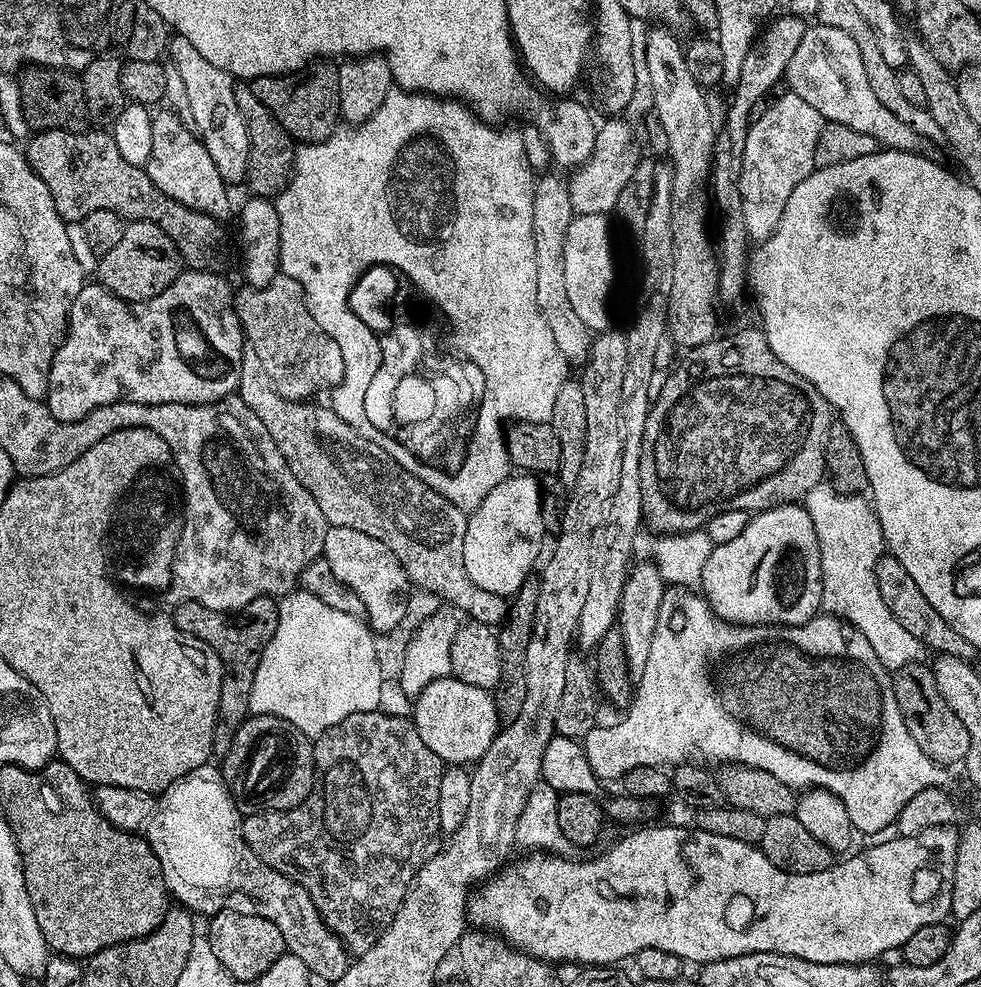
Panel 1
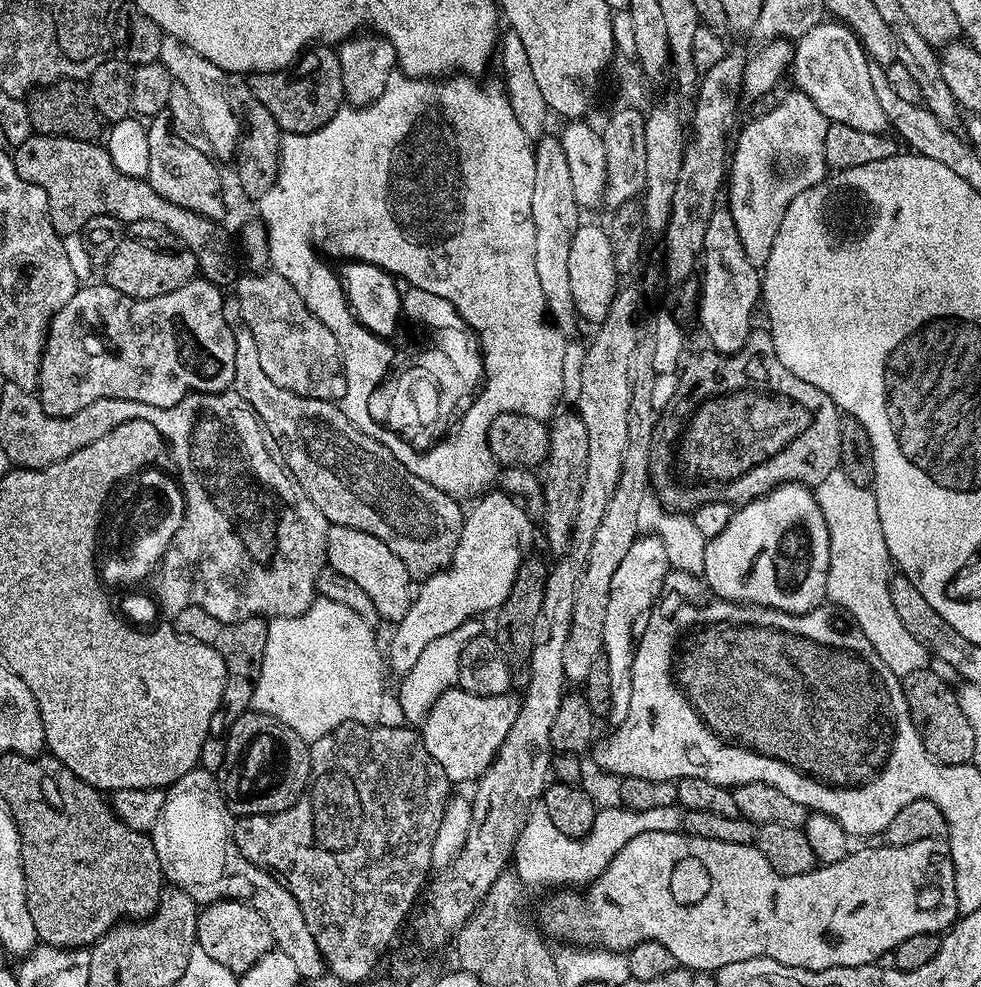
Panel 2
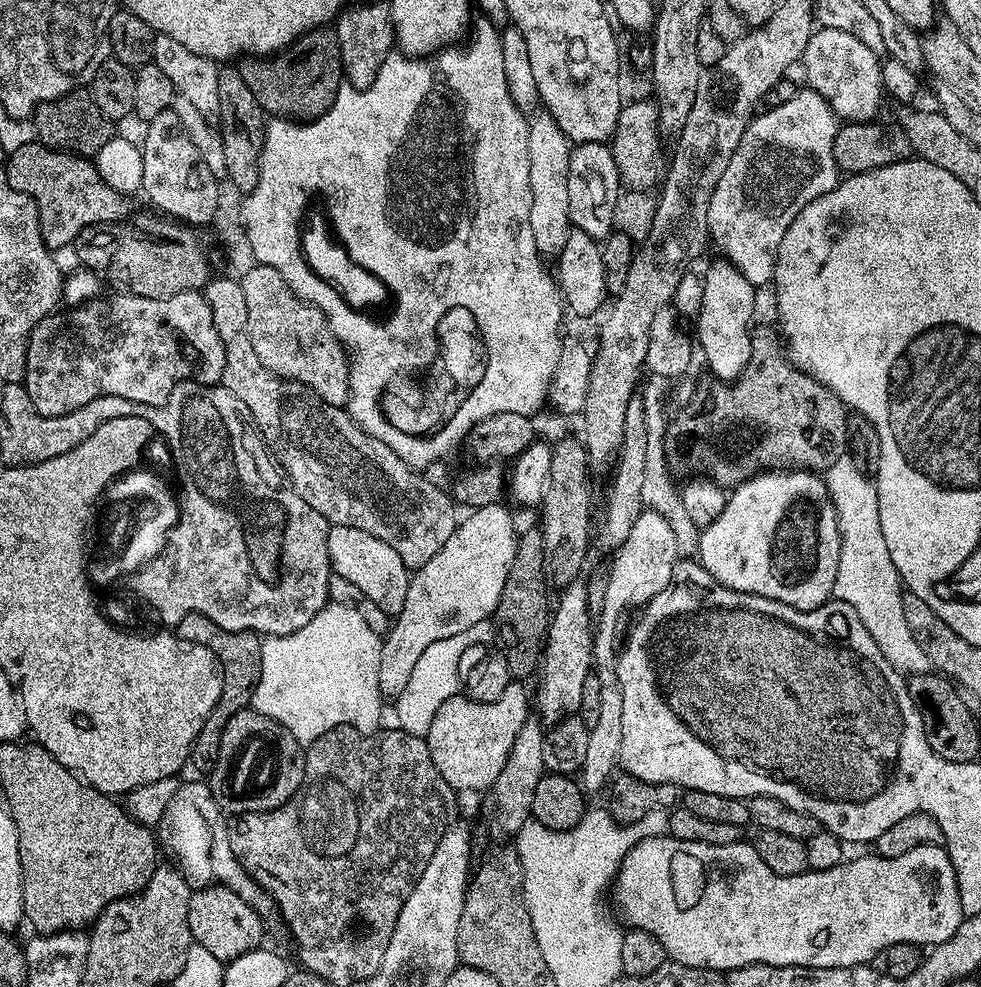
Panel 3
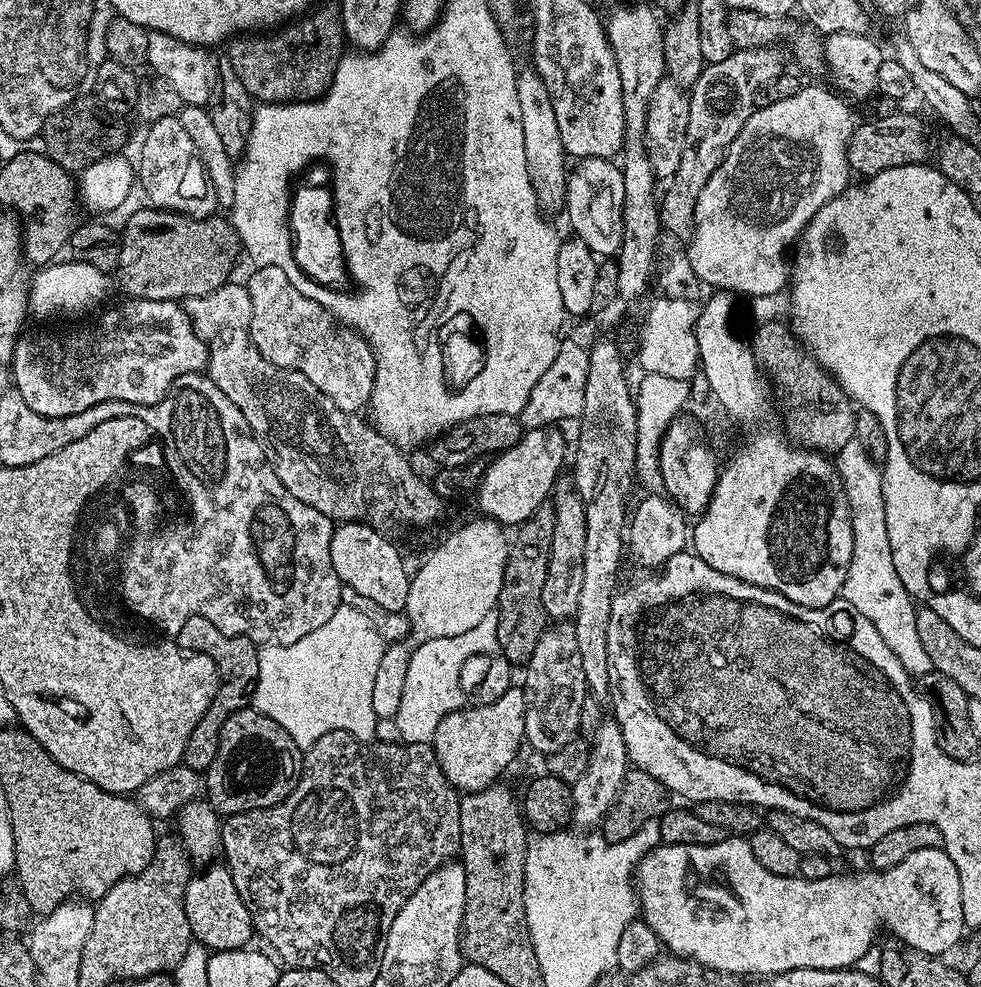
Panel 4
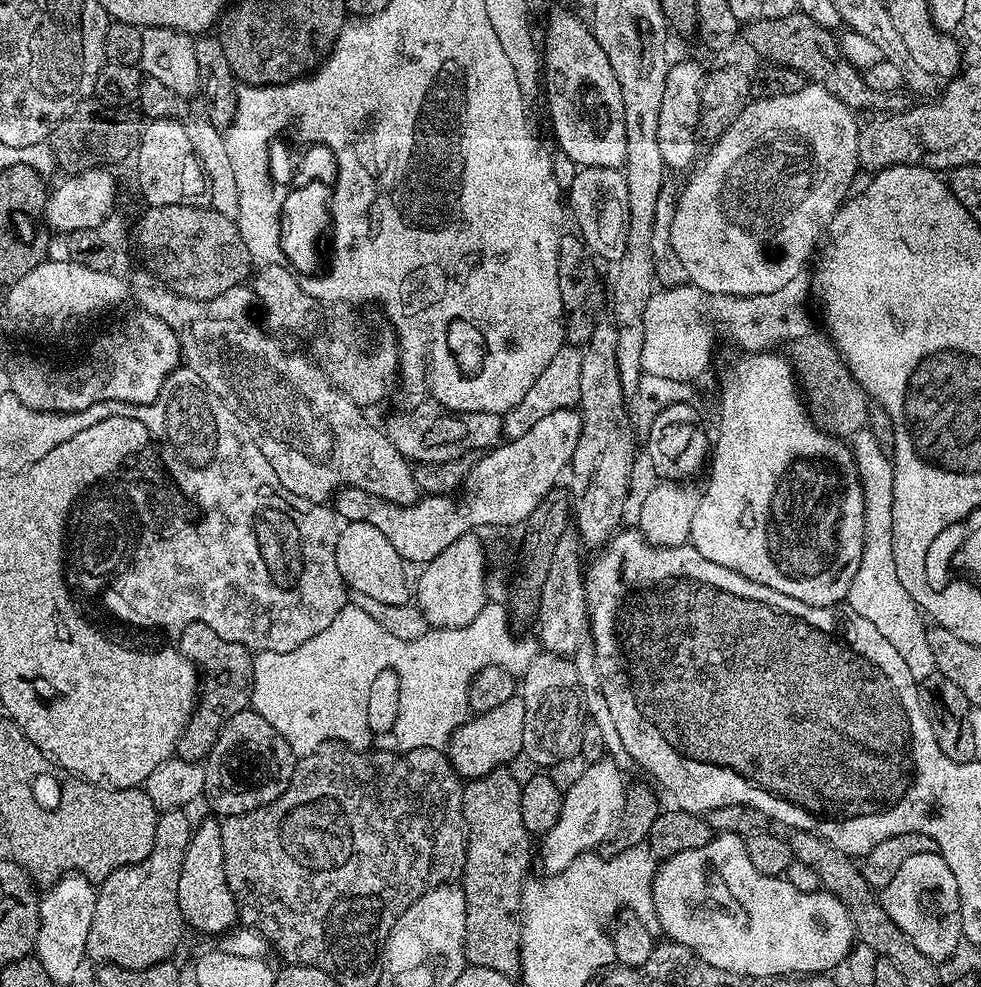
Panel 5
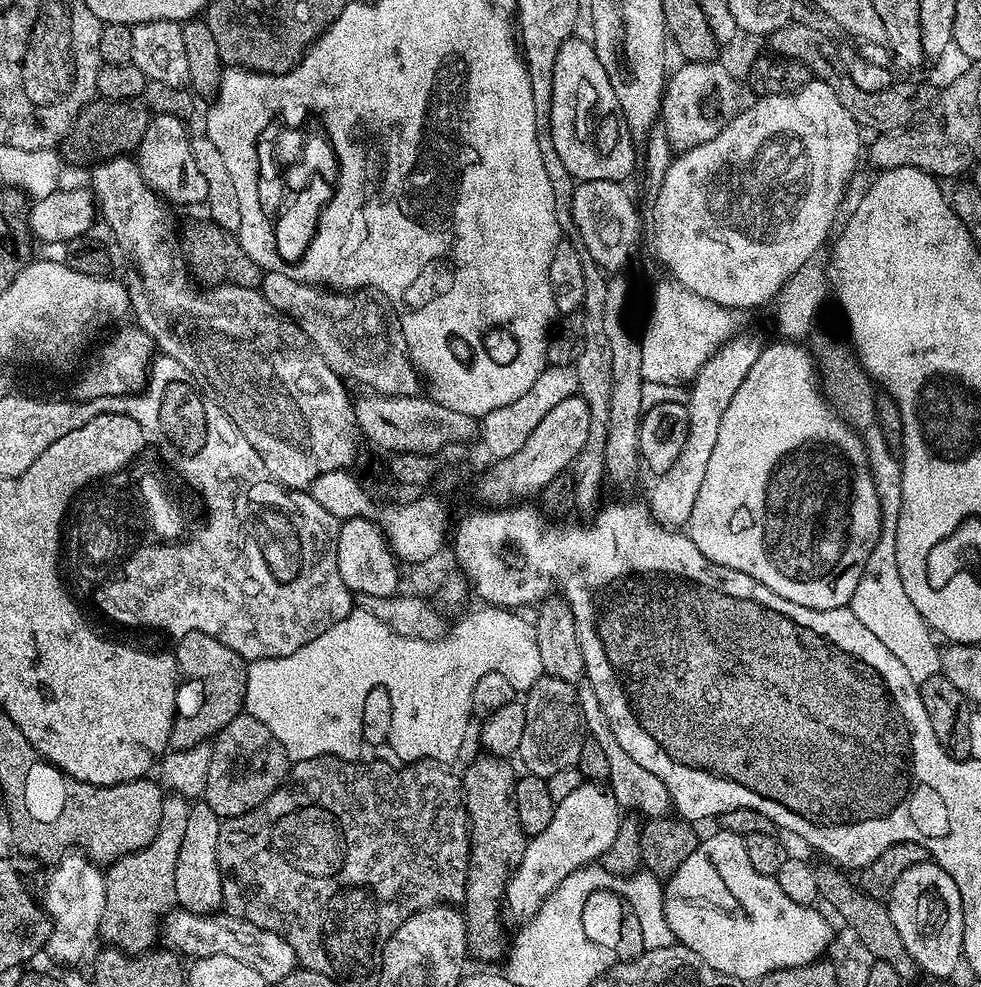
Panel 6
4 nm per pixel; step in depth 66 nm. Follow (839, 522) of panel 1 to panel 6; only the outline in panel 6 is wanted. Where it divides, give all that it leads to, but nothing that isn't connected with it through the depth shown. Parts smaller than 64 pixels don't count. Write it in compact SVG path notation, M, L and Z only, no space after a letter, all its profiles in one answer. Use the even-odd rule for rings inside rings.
M873 426L863 433L864 445L868 448L868 460L872 463L872 476L876 479L876 489L880 499L880 537L862 570L858 590L854 590L851 610L854 618L906 666L910 678L916 684L940 672L940 648L928 623L918 614L914 602L906 595L902 587L902 578L898 578L898 550L896 549L896 527L898 514L902 510L902 474L900 456L892 453L889 437L880 433L879 427Z

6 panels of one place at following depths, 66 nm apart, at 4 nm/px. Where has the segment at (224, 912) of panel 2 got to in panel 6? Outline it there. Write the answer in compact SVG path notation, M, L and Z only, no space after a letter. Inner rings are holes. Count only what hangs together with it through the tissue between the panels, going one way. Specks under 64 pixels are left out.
M196 802L189 807L186 818L186 831L182 837L182 846L178 849L178 866L174 866L174 894L176 904L183 911L198 914L212 914L223 905L222 882L216 843L222 818L210 810L203 802Z

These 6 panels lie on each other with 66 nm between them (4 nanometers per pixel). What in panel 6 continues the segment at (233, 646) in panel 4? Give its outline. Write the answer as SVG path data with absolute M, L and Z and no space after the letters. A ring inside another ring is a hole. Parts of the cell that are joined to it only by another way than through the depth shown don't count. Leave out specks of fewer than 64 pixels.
M201 632L179 637L174 644L174 655L179 675L192 681L179 689L178 696L183 702L177 703L168 743L173 749L189 748L211 741L235 716L241 715L248 664L230 646L222 646L218 638Z

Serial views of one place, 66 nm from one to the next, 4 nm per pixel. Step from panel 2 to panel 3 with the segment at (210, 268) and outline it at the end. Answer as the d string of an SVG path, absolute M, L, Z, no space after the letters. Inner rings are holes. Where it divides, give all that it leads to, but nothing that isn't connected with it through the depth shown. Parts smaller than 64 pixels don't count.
M31 142L11 152L7 159L10 186L29 196L36 204L40 233L48 248L59 250L67 244L69 247L86 226L107 224L124 212L125 197L103 180L89 157L77 156L74 152L59 152L57 148Z

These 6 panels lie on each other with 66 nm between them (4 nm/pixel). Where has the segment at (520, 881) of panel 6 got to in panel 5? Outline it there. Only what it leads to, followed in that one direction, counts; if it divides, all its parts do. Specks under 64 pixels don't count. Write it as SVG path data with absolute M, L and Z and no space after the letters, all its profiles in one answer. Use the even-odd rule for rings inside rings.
M611 758L602 759L590 764L582 778L578 778L578 782L564 792L562 814L552 829L544 833L544 845L538 848L538 864L545 868L545 873L561 872L570 866L570 862L574 862L574 858L599 849L599 844L611 837L624 805L626 791L626 781L620 772L623 772L621 765L615 764Z

